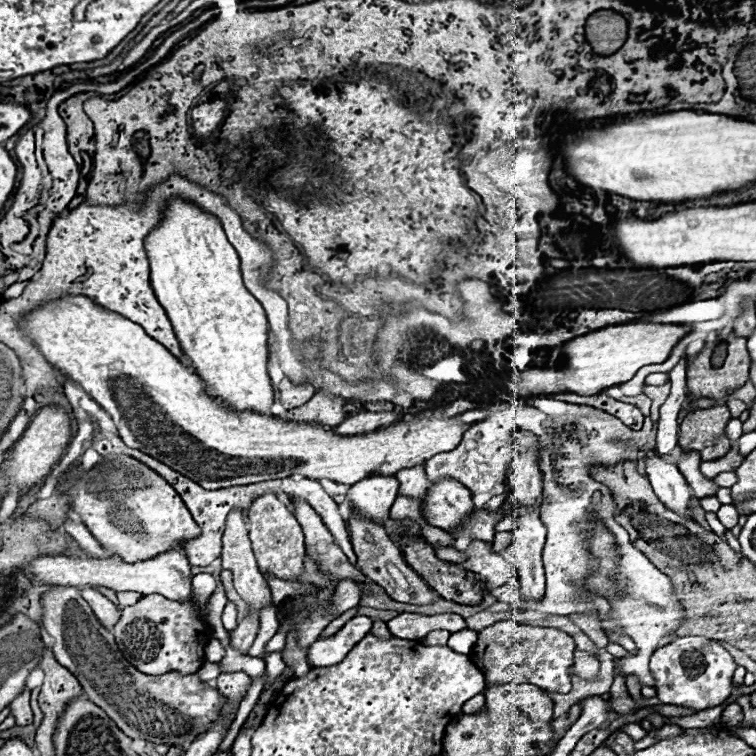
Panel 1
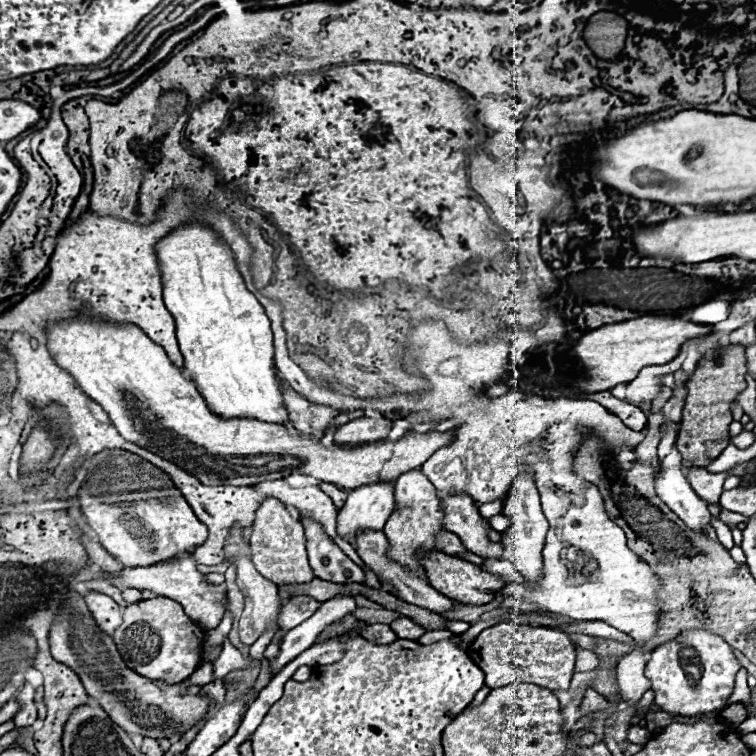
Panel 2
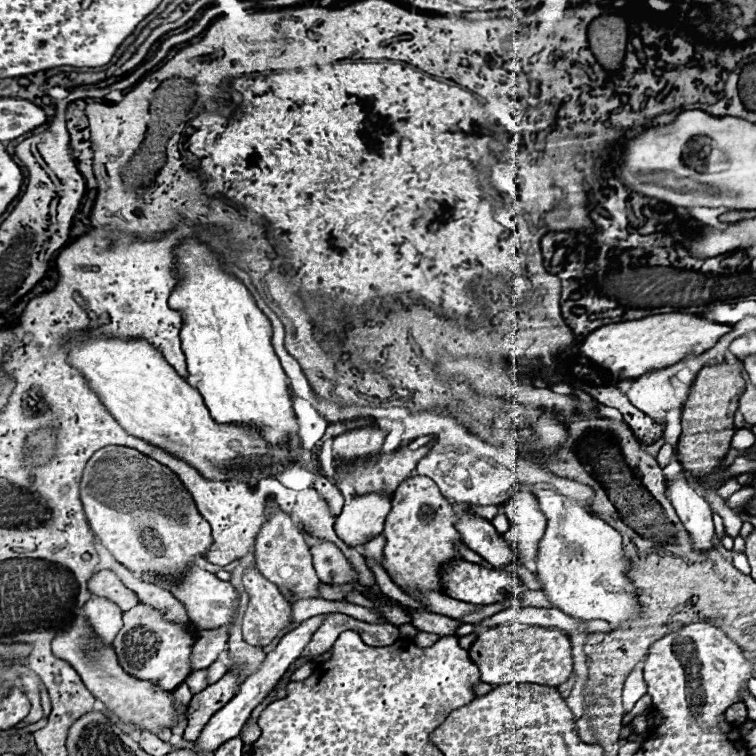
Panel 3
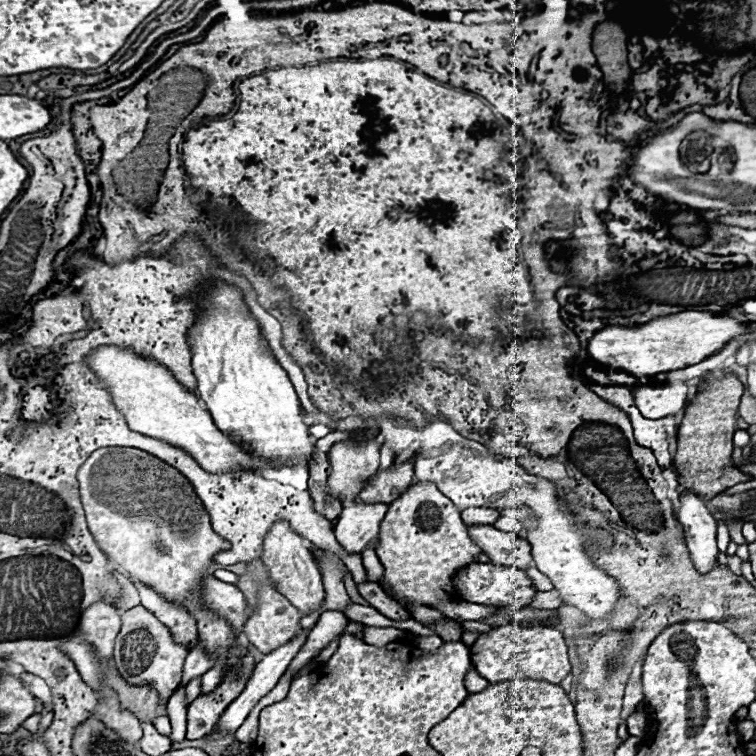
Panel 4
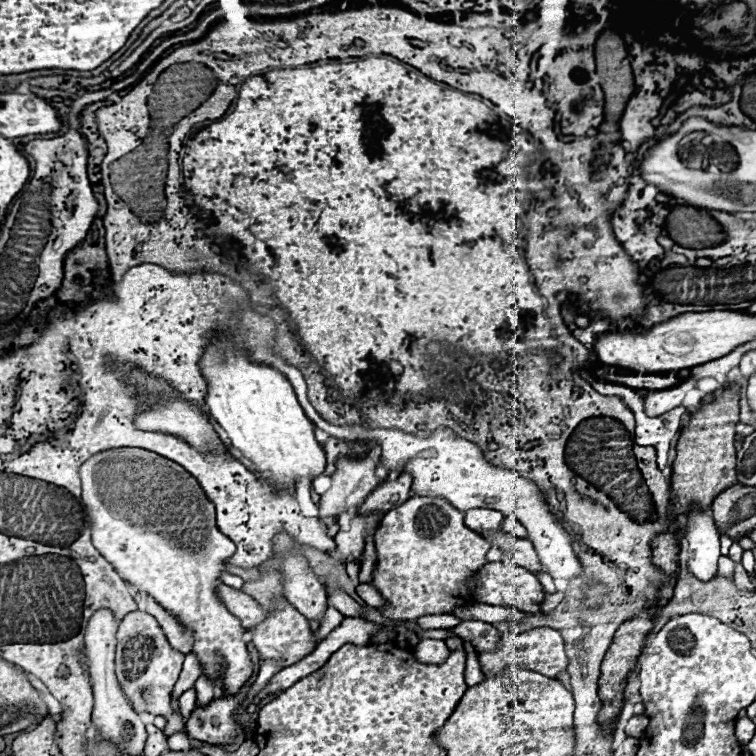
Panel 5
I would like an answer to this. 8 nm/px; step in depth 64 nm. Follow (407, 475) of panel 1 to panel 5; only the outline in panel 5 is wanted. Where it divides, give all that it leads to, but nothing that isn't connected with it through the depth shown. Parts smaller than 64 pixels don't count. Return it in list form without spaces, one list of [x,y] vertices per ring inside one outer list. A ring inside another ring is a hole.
[[[414,494],[406,502],[388,510],[380,520],[378,530],[374,532],[374,544],[378,552],[378,564],[370,584],[374,584],[386,598],[388,606],[386,610],[380,608],[380,612],[390,620],[416,620],[418,616],[424,614],[450,614],[458,606],[474,604],[468,578],[478,570],[478,566],[486,564],[486,552],[491,548],[499,558],[498,561],[504,559],[504,552],[500,548],[488,544],[480,534],[466,528],[464,516],[458,510],[454,510],[450,502],[438,496]]]

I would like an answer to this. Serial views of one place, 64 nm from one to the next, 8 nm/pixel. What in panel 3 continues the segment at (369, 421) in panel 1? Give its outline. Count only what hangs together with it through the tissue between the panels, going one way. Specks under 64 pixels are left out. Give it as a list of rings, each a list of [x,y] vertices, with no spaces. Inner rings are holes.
[[[370,422],[366,426],[356,426],[334,438],[334,458],[356,460],[362,456],[376,454],[384,444],[386,432]]]

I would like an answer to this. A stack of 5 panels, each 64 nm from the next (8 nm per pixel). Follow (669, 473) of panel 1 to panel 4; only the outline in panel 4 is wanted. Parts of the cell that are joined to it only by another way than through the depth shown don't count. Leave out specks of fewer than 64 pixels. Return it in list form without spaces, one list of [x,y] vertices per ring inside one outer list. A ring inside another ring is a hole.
[[[694,492],[680,494],[678,520],[684,528],[686,544],[692,554],[692,562],[700,572],[708,572],[718,556],[716,548],[716,520],[706,508],[704,498]]]

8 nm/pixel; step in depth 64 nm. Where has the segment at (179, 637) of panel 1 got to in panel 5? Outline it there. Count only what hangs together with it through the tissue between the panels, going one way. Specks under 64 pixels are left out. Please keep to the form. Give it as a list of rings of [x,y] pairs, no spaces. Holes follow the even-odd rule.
[[[144,610],[126,614],[120,622],[120,630],[118,630],[116,638],[118,638],[116,676],[118,676],[118,682],[122,684],[122,690],[126,692],[128,700],[132,702],[134,711],[164,716],[168,720],[168,726],[164,730],[166,736],[170,736],[178,730],[184,730],[184,722],[172,712],[172,704],[170,704],[170,694],[172,694],[172,688],[182,670],[184,654],[170,646],[164,630],[156,622],[156,618]]]

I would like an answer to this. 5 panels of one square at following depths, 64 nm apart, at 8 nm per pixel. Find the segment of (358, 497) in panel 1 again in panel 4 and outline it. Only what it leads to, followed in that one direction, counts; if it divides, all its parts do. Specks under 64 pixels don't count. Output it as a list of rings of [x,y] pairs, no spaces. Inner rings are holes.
[[[354,502],[344,506],[338,516],[338,524],[334,528],[338,542],[348,552],[362,552],[368,544],[372,544],[378,536],[380,522],[386,514],[386,504],[366,504]]]

